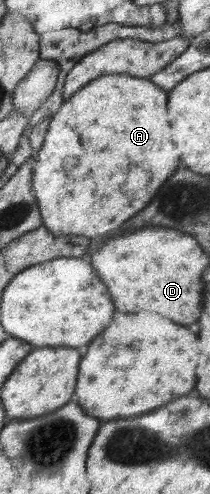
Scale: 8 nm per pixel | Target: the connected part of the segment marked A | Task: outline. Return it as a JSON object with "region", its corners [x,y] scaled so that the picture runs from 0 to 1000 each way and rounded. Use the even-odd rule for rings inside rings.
{"region":[[[500,150],[424,166],[367,190],[319,198],[290,221],[243,239],[238,261],[205,298],[167,314],[162,389],[200,421],[205,451],[262,476],[371,476],[438,484],[514,476],[619,447],[624,439],[690,423],[738,399],[757,379],[833,350],[862,314],[833,283],[795,281],[795,188],[714,158],[657,158],[614,150]],[[624,330],[662,330],[719,354],[719,370],[624,395],[595,395],[576,379],[614,362]]]}

